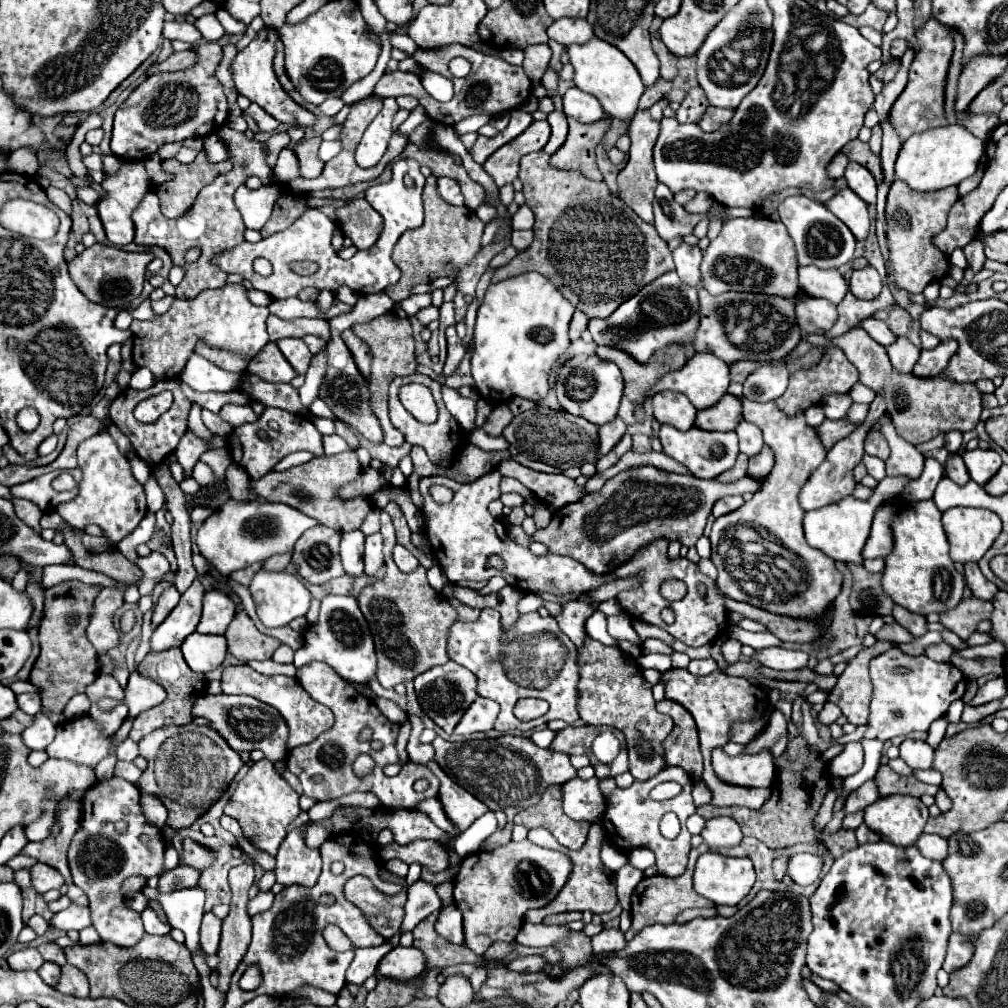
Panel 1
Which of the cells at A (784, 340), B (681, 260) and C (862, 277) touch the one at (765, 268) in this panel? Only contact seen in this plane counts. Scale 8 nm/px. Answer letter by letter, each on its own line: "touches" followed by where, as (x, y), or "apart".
A: touches (745, 291)
B: touches (700, 269)
C: apart

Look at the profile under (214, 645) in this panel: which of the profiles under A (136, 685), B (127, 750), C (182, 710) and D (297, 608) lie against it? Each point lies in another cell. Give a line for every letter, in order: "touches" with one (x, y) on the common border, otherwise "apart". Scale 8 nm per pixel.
A: apart
B: apart
C: touches (187, 664)
D: apart

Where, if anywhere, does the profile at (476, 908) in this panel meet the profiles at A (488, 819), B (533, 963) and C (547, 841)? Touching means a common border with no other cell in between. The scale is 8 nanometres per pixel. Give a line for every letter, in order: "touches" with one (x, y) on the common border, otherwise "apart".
A: touches (471, 854)
B: apart
C: touches (541, 846)

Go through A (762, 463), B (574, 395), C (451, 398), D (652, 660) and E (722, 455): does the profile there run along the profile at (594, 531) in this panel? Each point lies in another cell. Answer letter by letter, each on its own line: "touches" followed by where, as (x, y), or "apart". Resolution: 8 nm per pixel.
A: touches (753, 479)
B: apart
C: apart
D: apart
E: touches (701, 478)

